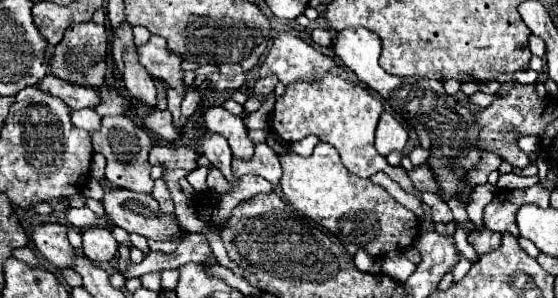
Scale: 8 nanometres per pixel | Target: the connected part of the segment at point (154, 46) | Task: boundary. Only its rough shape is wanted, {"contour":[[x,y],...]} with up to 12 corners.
{"contour":[[151,36],[139,48],[141,64],[165,82],[167,110],[175,120],[185,96],[183,58]]}

